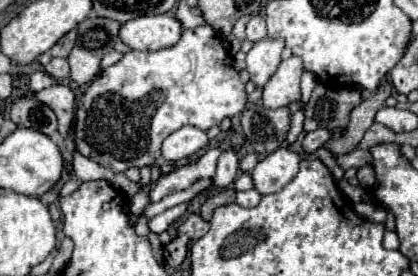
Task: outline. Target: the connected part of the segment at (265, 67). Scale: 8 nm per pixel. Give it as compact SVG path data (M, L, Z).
M260 40L252 46L252 50L246 54L246 70L250 72L250 80L256 84L256 88L264 88L266 82L272 78L280 64L284 42L282 40Z

